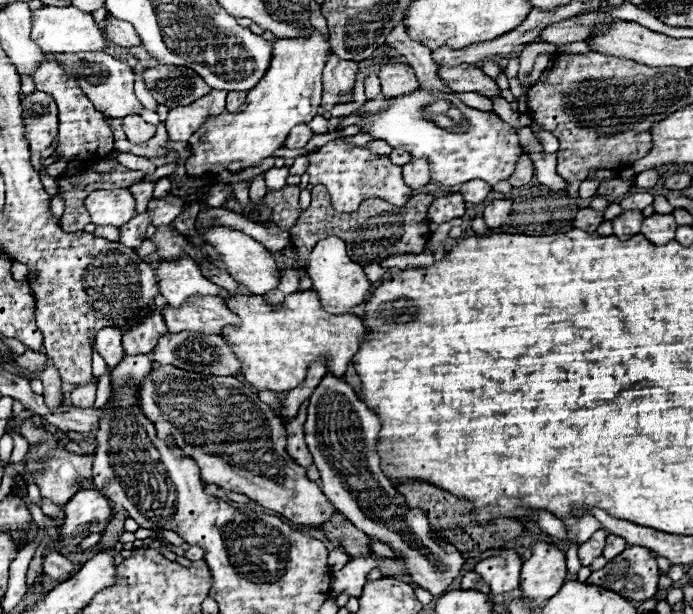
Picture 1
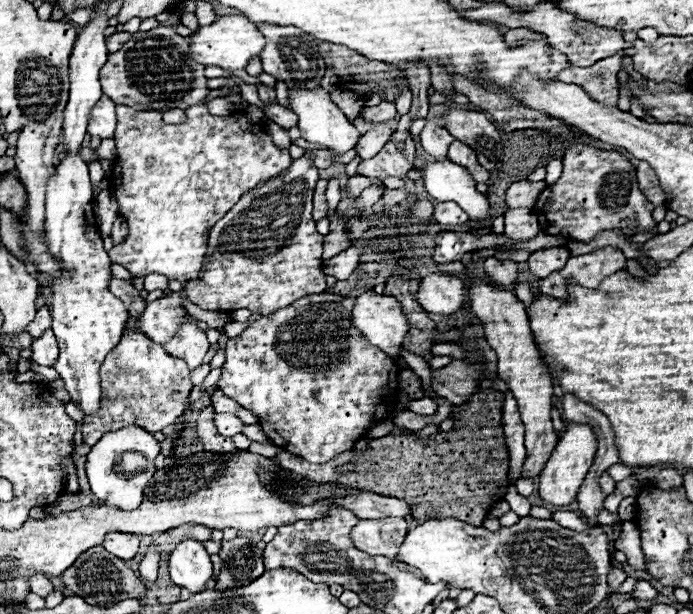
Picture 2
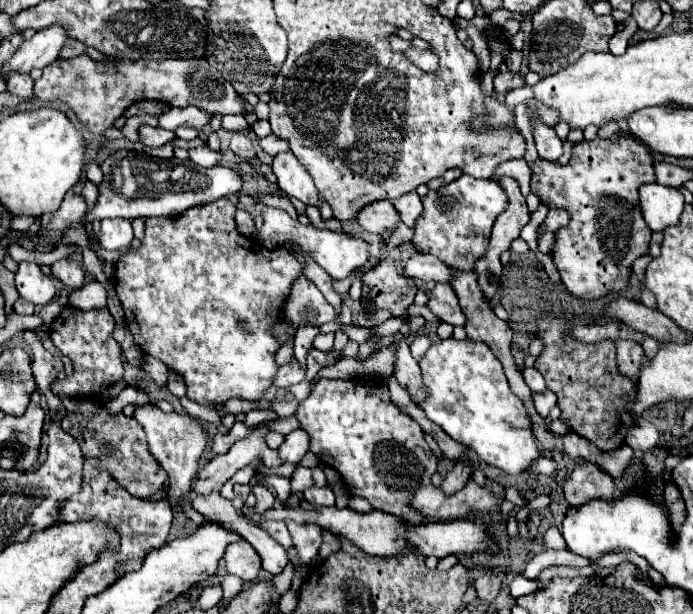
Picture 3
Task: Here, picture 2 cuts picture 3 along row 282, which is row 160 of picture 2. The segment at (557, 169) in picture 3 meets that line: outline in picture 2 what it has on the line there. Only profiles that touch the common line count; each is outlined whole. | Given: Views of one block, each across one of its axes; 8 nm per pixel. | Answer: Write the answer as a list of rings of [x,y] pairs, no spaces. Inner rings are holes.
[[[574,144],[564,154],[562,178],[546,188],[532,212],[538,216],[540,226],[550,236],[564,236],[566,240],[588,242],[602,230],[618,228],[626,236],[652,230],[654,204],[640,192],[634,166],[618,152],[596,150],[592,146]]]

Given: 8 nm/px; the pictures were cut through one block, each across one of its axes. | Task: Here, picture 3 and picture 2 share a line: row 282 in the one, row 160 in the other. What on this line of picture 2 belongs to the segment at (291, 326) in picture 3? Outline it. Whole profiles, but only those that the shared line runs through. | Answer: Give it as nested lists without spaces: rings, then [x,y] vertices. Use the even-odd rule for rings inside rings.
[[[304,154],[302,158],[296,158],[296,160],[292,162],[292,166],[290,166],[286,172],[282,172],[280,176],[274,176],[274,178],[270,178],[270,180],[264,180],[264,182],[260,182],[256,188],[252,188],[250,192],[246,192],[246,194],[238,200],[238,204],[236,204],[222,220],[218,220],[216,226],[212,228],[212,232],[210,232],[210,246],[208,246],[208,254],[206,254],[206,258],[204,258],[204,266],[202,266],[202,270],[200,270],[200,276],[198,276],[196,280],[188,280],[188,282],[184,284],[182,292],[172,292],[170,296],[162,296],[162,298],[158,298],[158,300],[154,300],[154,302],[148,302],[146,310],[142,312],[142,318],[138,320],[138,328],[140,328],[150,340],[154,340],[154,342],[158,342],[158,344],[166,344],[166,342],[178,332],[178,328],[182,326],[182,318],[188,314],[186,308],[182,306],[182,300],[188,300],[188,302],[192,302],[192,304],[198,304],[198,306],[204,308],[204,310],[230,310],[230,312],[236,312],[236,310],[246,308],[246,310],[252,310],[252,312],[256,310],[258,314],[270,314],[270,312],[276,312],[276,310],[280,310],[280,308],[286,308],[286,306],[294,304],[296,300],[300,300],[300,298],[304,298],[304,296],[322,294],[324,288],[326,288],[326,274],[322,272],[322,234],[316,232],[316,222],[312,220],[312,194],[314,194],[314,186],[316,186],[316,166],[314,166],[312,156]]]

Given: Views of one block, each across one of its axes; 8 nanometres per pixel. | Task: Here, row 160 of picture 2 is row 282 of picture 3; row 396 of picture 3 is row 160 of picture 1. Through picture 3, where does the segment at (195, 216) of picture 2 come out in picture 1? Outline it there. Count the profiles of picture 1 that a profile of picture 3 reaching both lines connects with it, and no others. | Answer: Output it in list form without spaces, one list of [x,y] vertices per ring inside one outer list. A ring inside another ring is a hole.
[[[312,30],[304,40],[276,40],[270,32],[264,38],[272,44],[272,64],[262,76],[260,84],[248,92],[248,100],[238,114],[220,114],[216,120],[208,118],[198,132],[188,140],[192,156],[186,162],[190,176],[206,176],[210,166],[228,166],[230,162],[242,162],[252,166],[274,150],[282,148],[290,128],[308,124],[320,108],[322,98],[322,68],[330,56],[330,44],[318,30]]]

